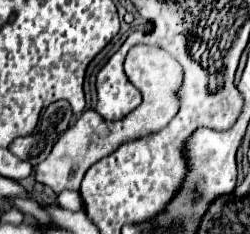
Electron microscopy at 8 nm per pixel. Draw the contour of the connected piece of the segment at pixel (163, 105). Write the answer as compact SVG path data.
M138 44L128 52L124 60L124 70L126 70L128 80L138 90L144 90L144 102L140 104L140 108L118 122L106 122L94 110L84 110L78 122L70 126L62 134L62 138L58 138L50 158L46 158L44 164L34 166L36 182L50 186L56 194L60 194L62 190L78 190L86 170L92 164L112 154L122 142L132 140L132 138L142 138L154 130L160 130L178 114L180 110L178 90L182 86L182 66L168 52L164 52L162 48Z

